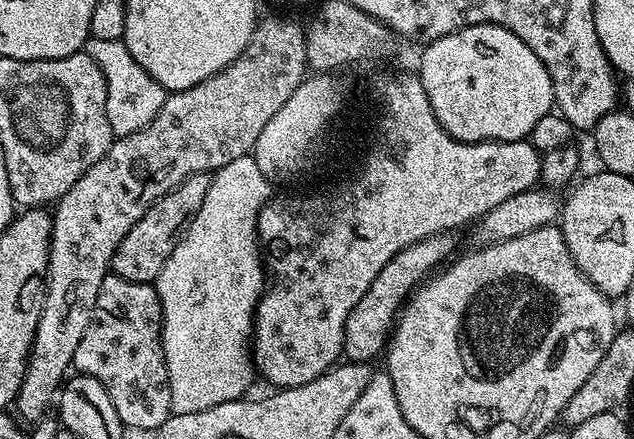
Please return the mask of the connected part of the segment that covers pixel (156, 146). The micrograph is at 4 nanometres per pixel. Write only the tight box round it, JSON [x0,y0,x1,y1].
[16,16,307,422]

